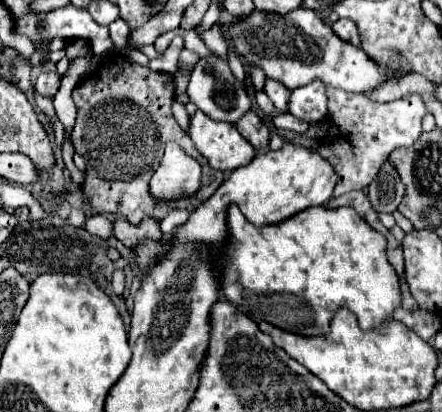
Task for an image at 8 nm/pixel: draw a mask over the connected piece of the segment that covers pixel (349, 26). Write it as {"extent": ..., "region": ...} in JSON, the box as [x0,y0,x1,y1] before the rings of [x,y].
{"extent":[332,18,360,46],"region":[[[338,18],[336,22],[332,22],[332,30],[334,34],[340,38],[340,40],[346,40],[354,46],[360,46],[360,40],[358,40],[358,30],[356,30],[356,24],[348,18]]]}

